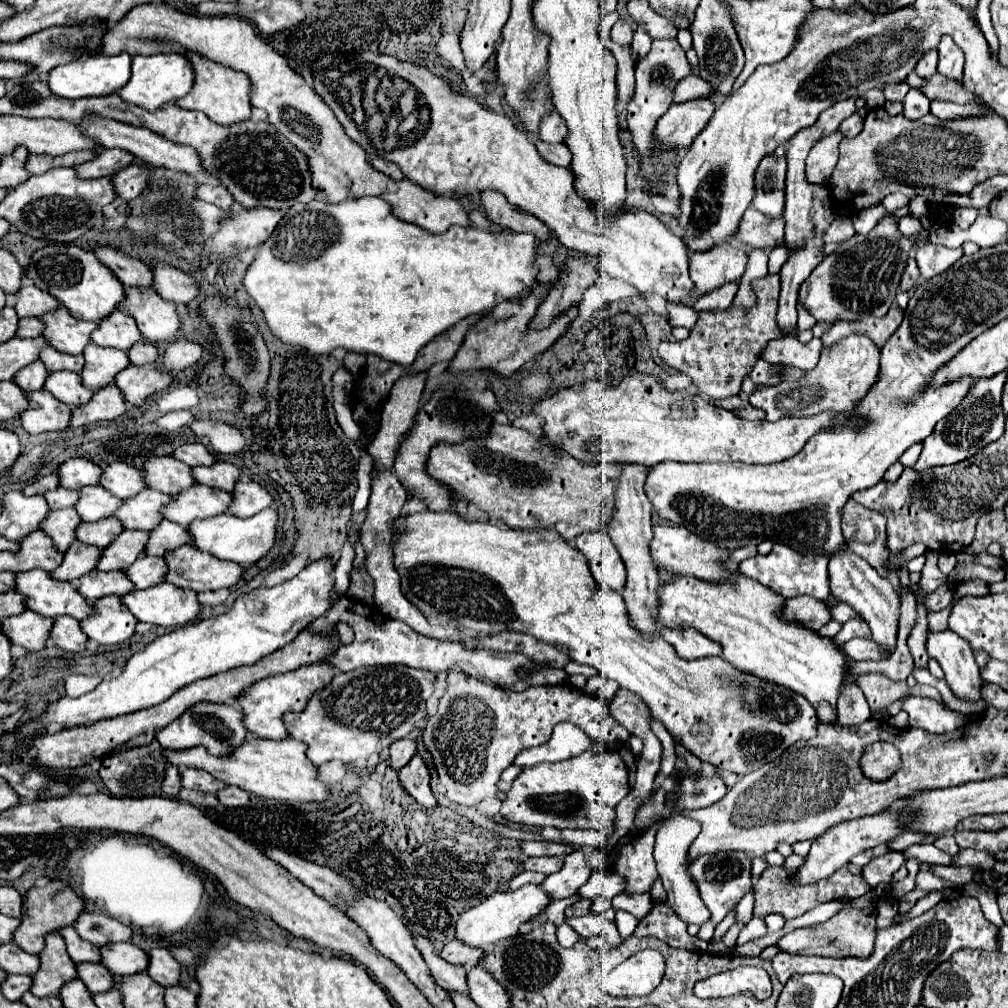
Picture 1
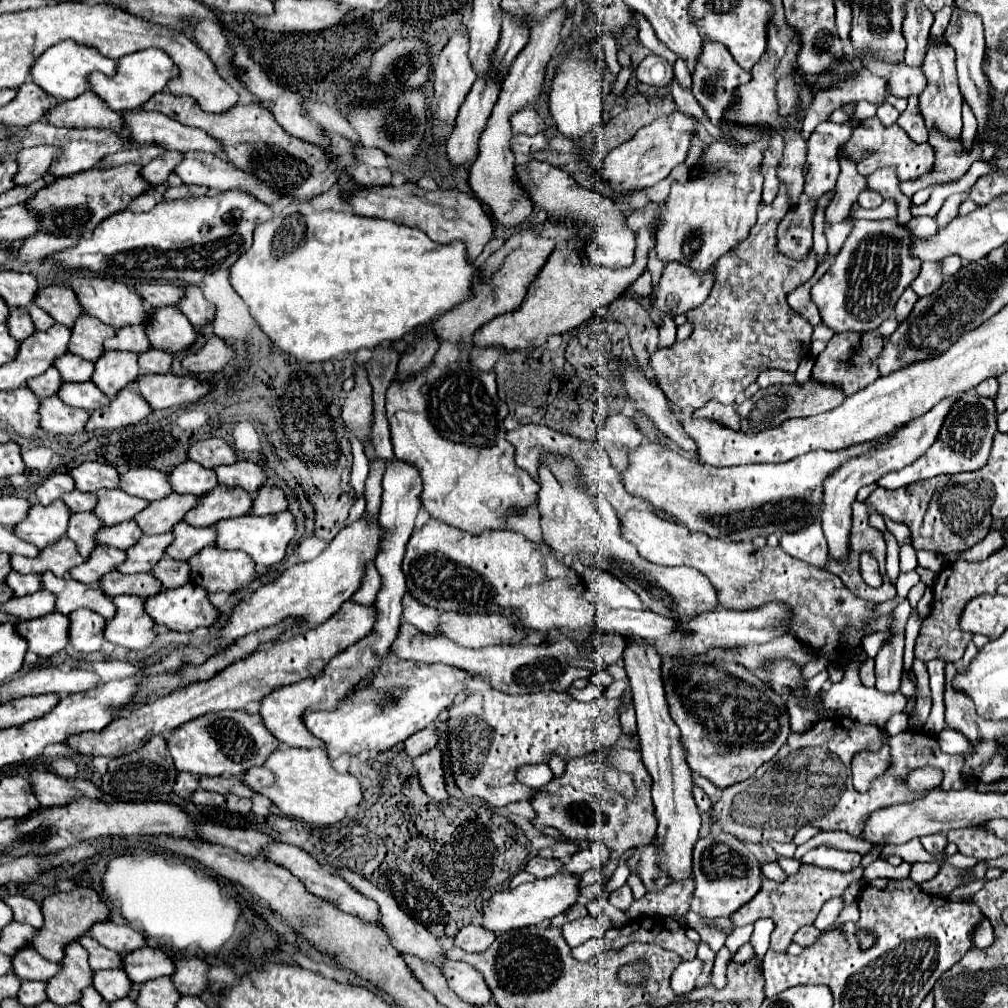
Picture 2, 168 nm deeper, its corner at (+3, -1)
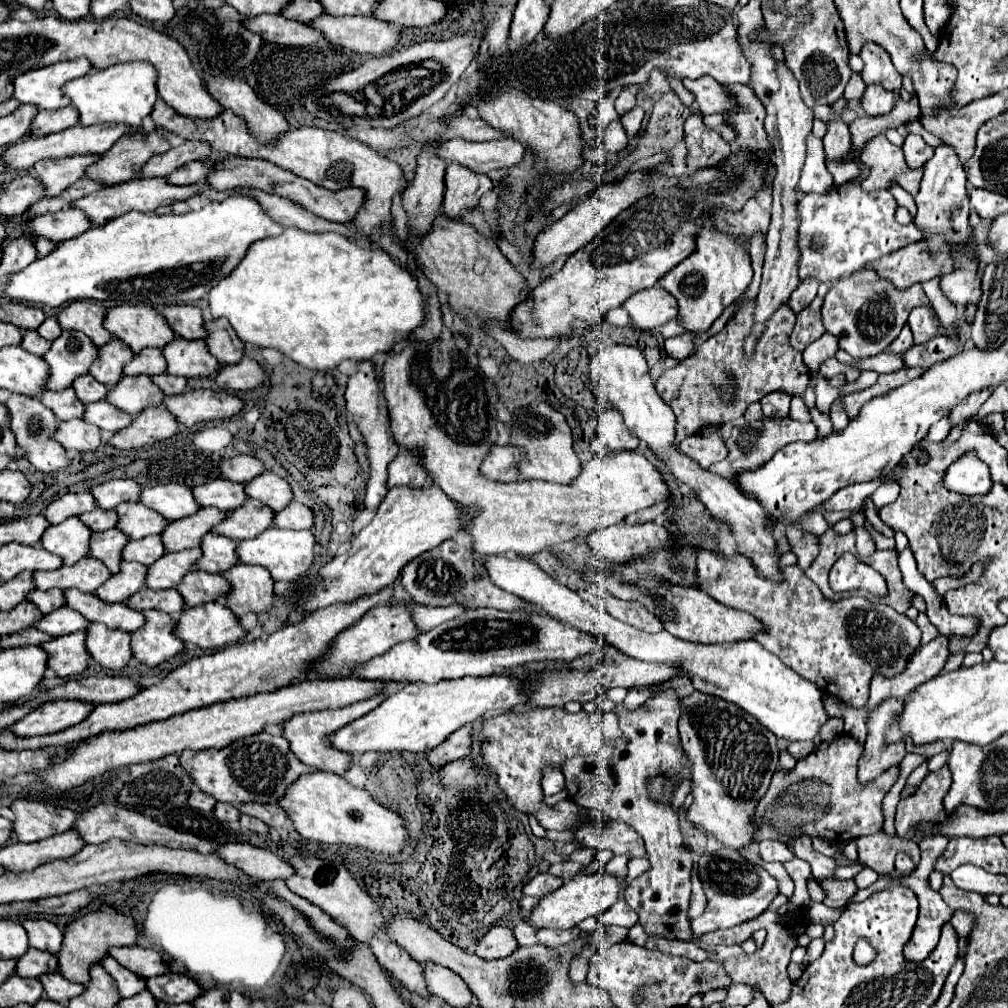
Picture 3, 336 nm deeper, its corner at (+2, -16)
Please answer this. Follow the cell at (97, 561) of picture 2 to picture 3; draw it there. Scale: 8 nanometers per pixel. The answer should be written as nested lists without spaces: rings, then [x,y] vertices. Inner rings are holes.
[[[122,562],[120,572],[110,576],[94,594],[104,602],[124,602],[138,588],[142,588],[144,576],[146,576],[146,566],[138,562]]]

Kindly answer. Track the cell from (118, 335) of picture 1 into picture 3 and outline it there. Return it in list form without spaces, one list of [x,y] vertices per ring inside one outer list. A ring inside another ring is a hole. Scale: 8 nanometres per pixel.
[[[144,348],[142,352],[134,354],[134,358],[124,366],[124,374],[126,376],[138,376],[138,374],[146,374],[146,376],[154,376],[154,374],[162,374],[166,370],[166,362],[164,356],[158,348]]]

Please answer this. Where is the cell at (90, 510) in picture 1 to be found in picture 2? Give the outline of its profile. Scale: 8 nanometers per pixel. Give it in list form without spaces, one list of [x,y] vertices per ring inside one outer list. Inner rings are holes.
[[[101,489],[97,497],[99,497],[99,503],[95,507],[95,515],[103,521],[103,525],[109,525],[109,527],[121,521],[133,519],[137,513],[141,513],[141,509],[149,505],[145,499],[127,495],[121,489]]]

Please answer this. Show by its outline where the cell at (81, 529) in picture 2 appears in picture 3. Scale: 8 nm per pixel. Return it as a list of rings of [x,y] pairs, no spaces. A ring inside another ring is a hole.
[[[110,528],[104,532],[92,532],[88,556],[98,558],[100,562],[104,562],[104,566],[112,574],[116,574],[120,568],[120,562],[122,562],[120,552],[126,546],[126,542],[128,542],[128,538],[116,528]]]

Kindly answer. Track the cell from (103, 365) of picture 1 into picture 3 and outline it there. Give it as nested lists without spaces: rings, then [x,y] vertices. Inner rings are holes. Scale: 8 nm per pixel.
[[[122,376],[106,394],[106,402],[132,416],[148,406],[160,406],[162,398],[162,390],[148,376]]]

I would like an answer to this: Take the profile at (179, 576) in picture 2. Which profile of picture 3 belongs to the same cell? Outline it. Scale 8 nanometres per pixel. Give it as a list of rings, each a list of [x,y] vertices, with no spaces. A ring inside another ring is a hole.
[[[202,570],[188,572],[178,586],[174,586],[178,594],[184,598],[186,606],[198,606],[206,602],[216,602],[228,594],[226,580],[218,574],[208,574]]]

